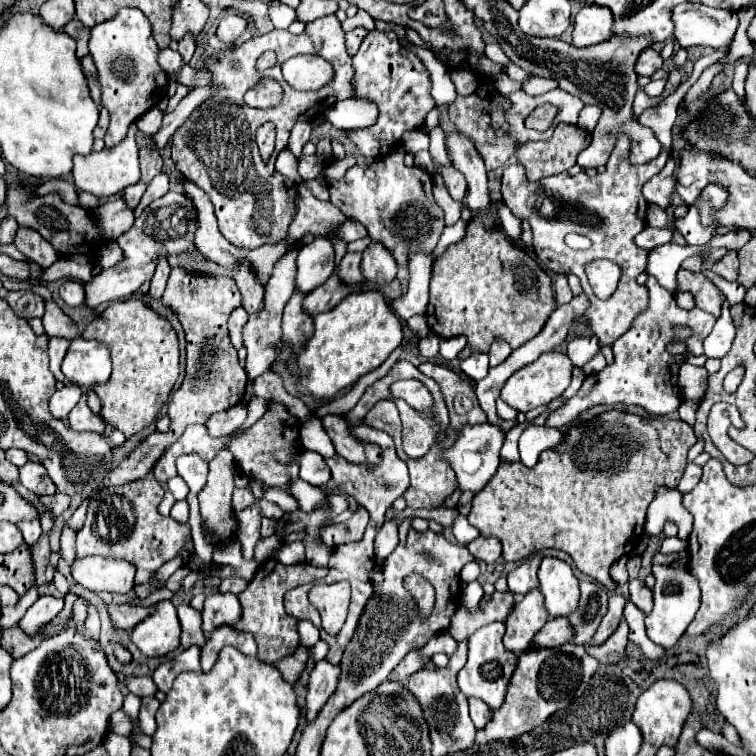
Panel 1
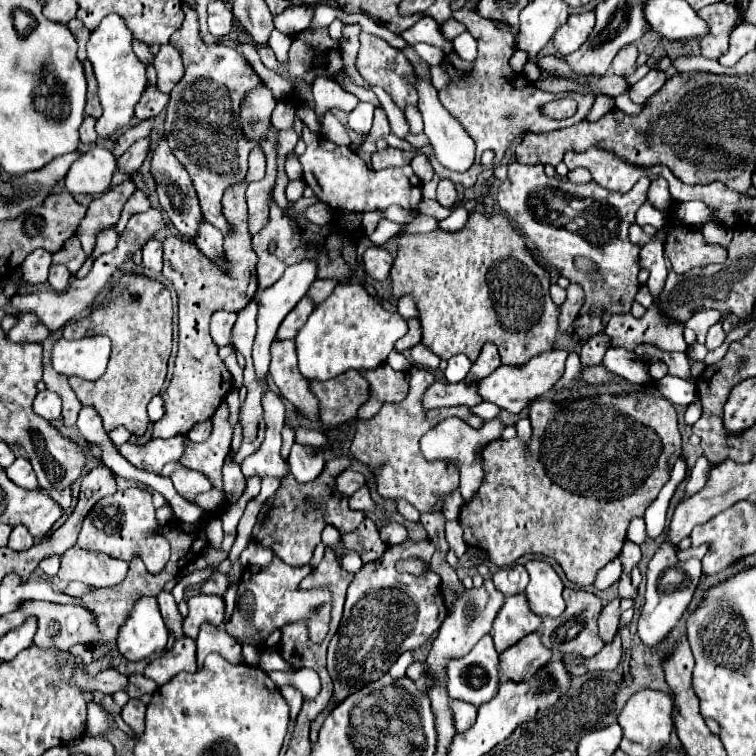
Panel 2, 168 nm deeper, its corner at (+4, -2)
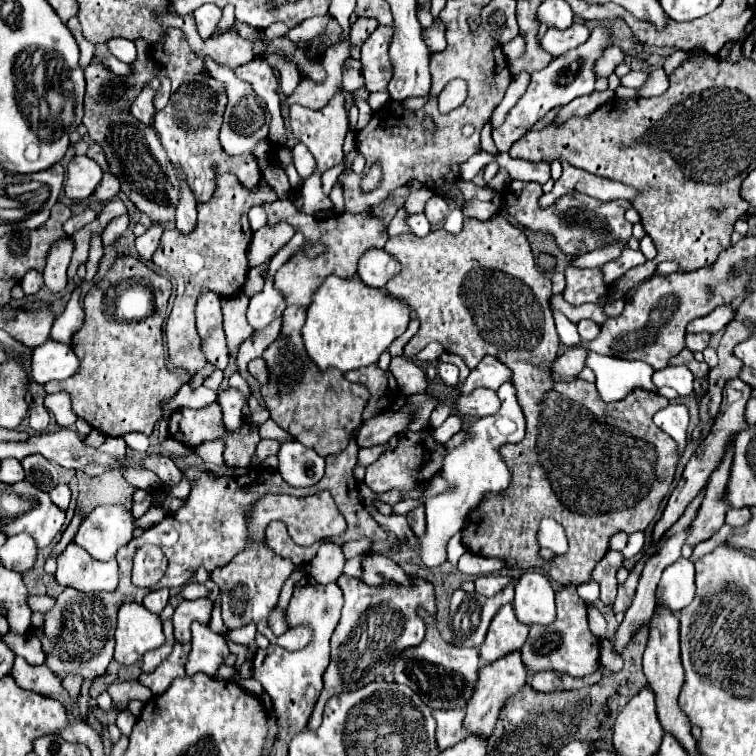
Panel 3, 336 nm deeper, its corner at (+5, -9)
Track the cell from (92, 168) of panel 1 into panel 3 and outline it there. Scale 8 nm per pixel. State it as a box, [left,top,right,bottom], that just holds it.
[64,156,102,200]

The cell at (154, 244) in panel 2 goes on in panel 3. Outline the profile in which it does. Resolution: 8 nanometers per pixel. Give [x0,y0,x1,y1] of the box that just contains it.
[136,224,164,260]

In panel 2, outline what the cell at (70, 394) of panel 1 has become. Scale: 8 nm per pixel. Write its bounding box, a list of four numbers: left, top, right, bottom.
[33,391,61,421]

